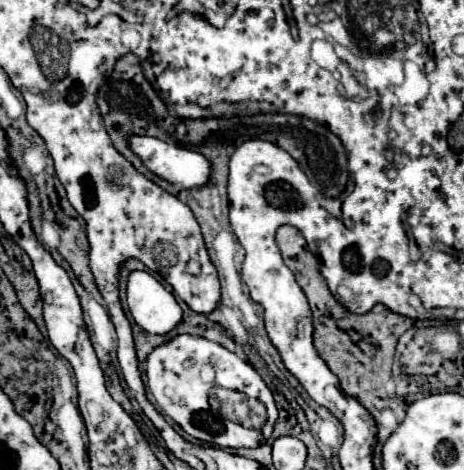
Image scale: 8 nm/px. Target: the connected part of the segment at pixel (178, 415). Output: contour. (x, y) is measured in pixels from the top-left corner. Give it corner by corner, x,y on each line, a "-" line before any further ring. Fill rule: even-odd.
190,334
176,336
168,344
162,344
156,350
152,350
152,354
148,356
146,376
148,376
150,392
156,398
160,410
168,418
172,418
192,438
216,444
220,448
258,448
272,434
272,426
278,418
278,410
270,388
264,384
260,374
248,362
240,360
234,352
226,350
216,342
210,342
200,336
190,336
-
214,386
238,390
238,392
244,392
246,396
256,396
258,400
262,400
268,408
268,424
264,426
264,430
244,428
244,438
234,438
234,432
238,430
238,426
236,428
226,426
228,422
210,414
208,394

